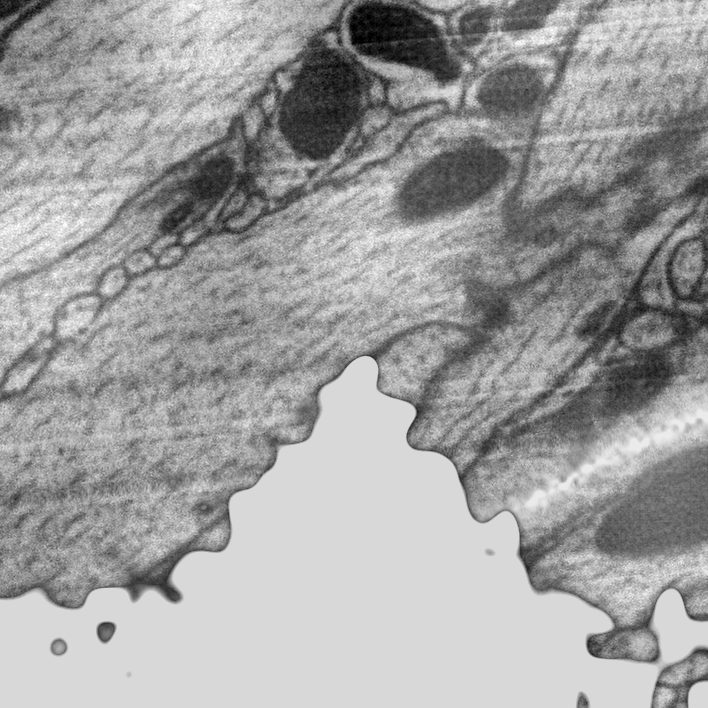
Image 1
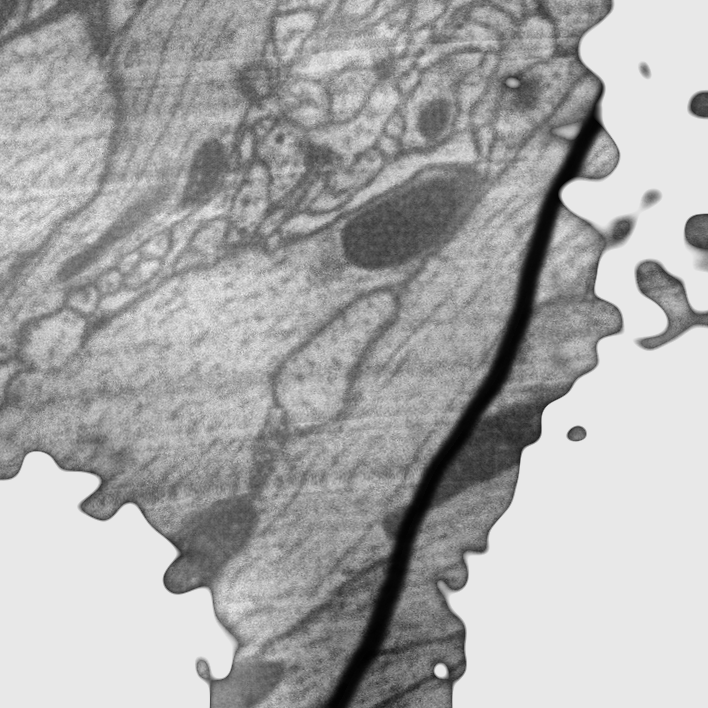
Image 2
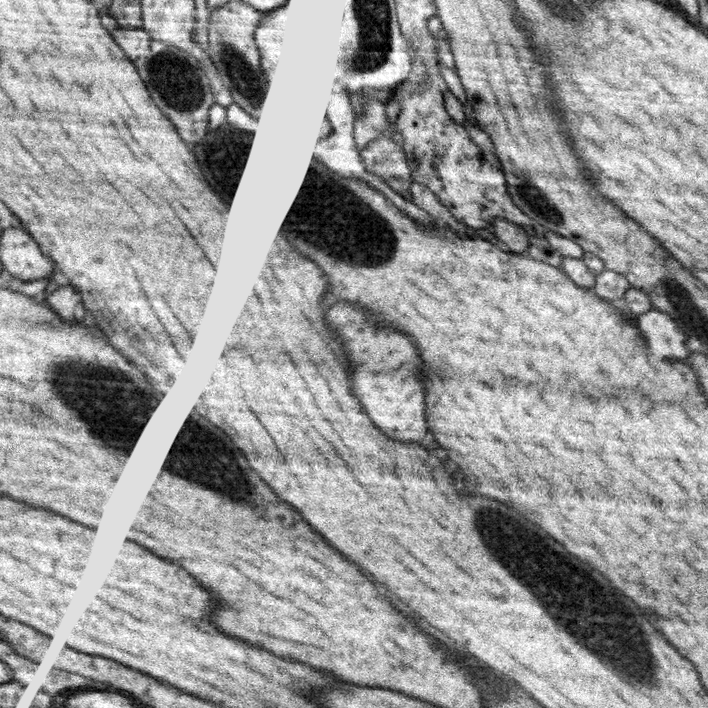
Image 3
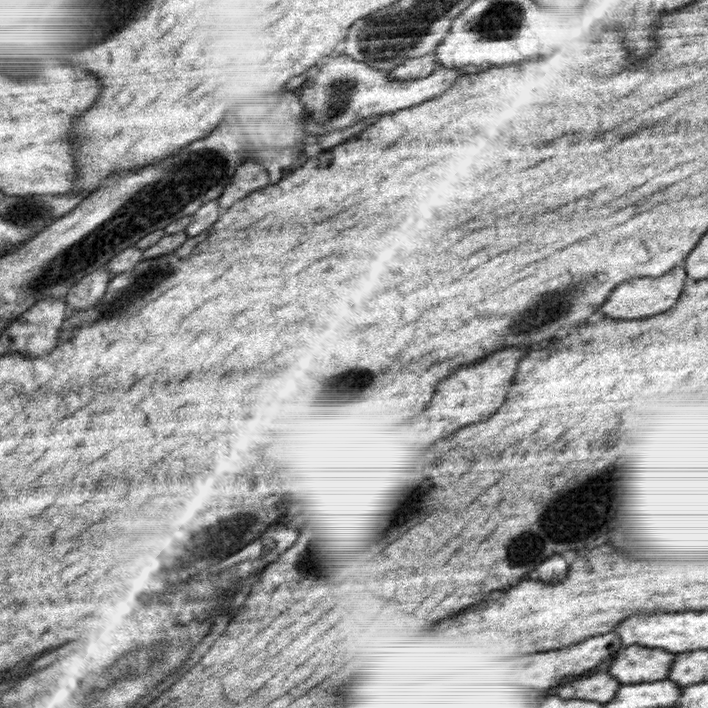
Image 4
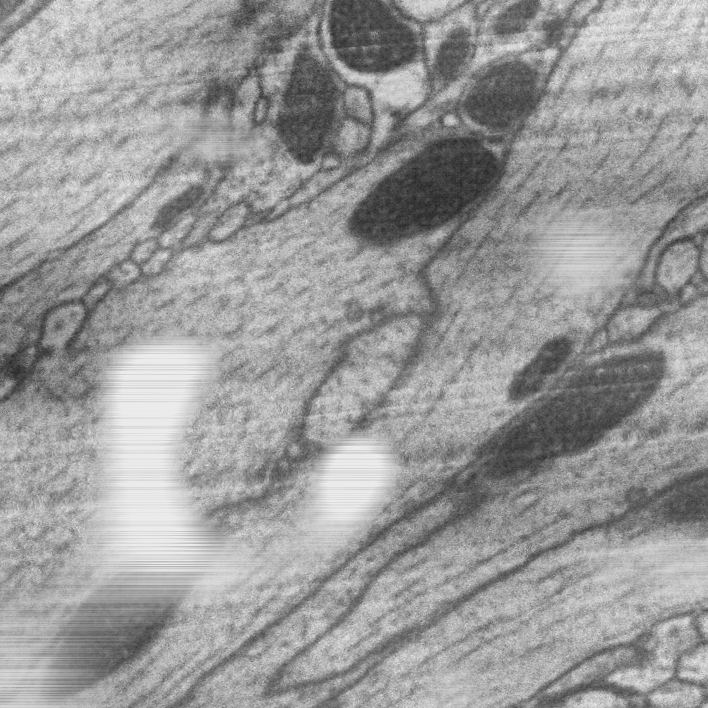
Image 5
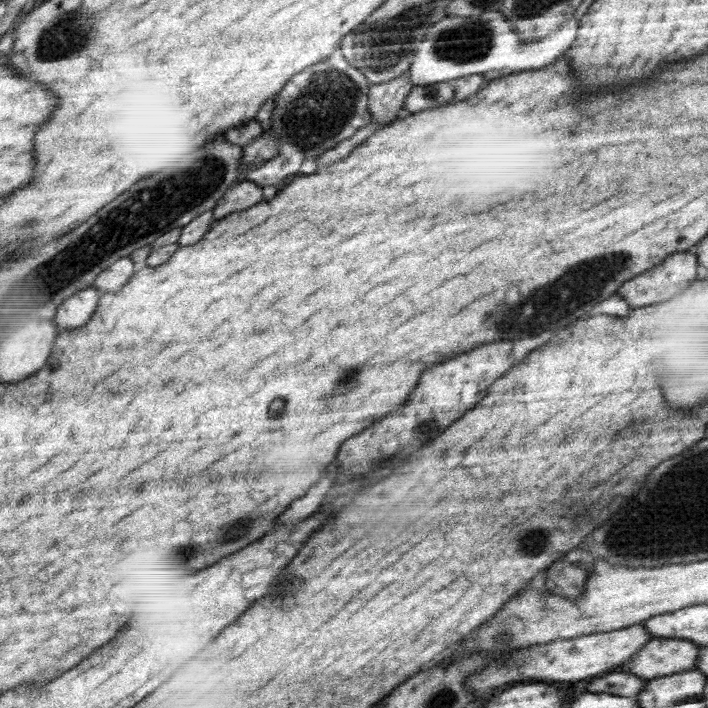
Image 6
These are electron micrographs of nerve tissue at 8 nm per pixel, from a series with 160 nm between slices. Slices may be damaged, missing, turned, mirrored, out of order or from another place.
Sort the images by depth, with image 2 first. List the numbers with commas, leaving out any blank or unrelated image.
2, 3, 5, 1, 6, 4

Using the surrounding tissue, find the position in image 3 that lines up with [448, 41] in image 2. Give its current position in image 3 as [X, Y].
[236, 24]

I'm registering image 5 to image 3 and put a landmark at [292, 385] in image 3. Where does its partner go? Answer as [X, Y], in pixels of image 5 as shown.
[425, 381]

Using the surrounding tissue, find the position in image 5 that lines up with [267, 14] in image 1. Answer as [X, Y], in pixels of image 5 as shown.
[256, 19]

